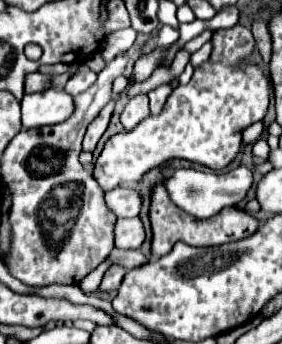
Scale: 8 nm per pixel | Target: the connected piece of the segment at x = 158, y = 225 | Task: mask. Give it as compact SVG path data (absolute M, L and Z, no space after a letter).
M155 186L153 188L149 216L151 216L151 228L153 228L151 256L155 260L161 258L161 256L165 256L175 246L175 242L185 242L189 246L217 246L217 244L227 244L227 242L233 242L233 240L241 240L245 236L251 236L259 228L259 220L255 216L251 216L245 210L233 208L233 206L231 208L223 208L213 218L197 220L197 218L185 214L179 206L175 206L163 186Z

